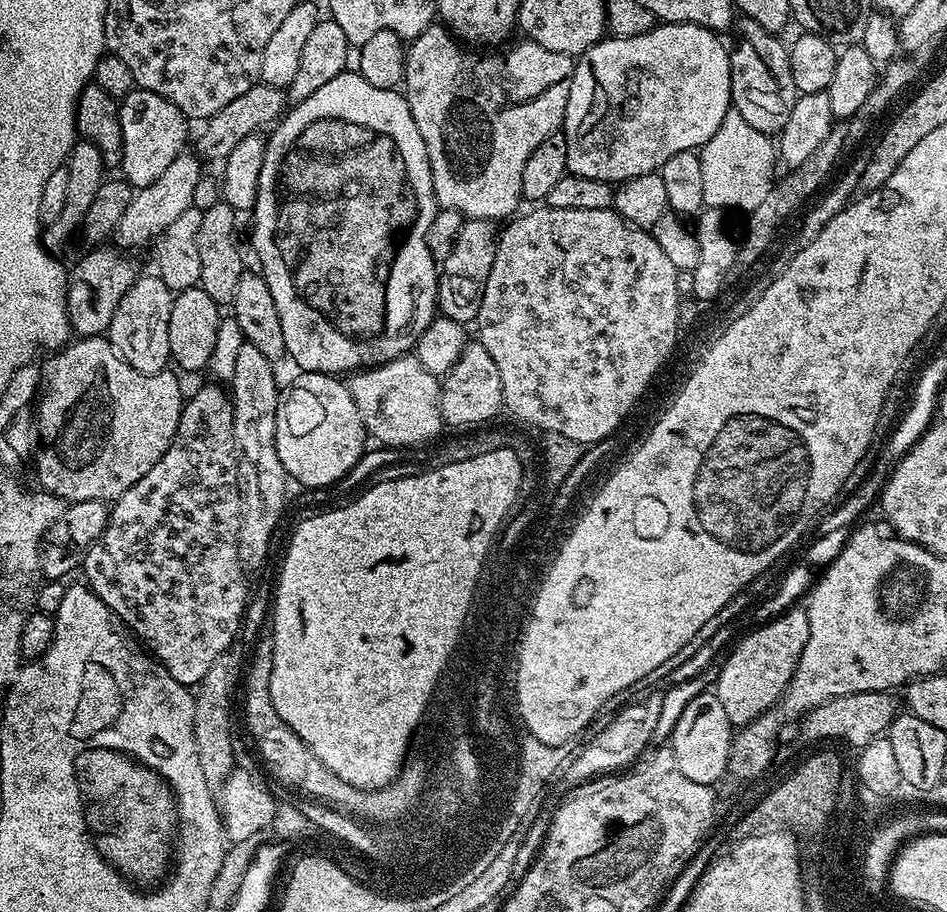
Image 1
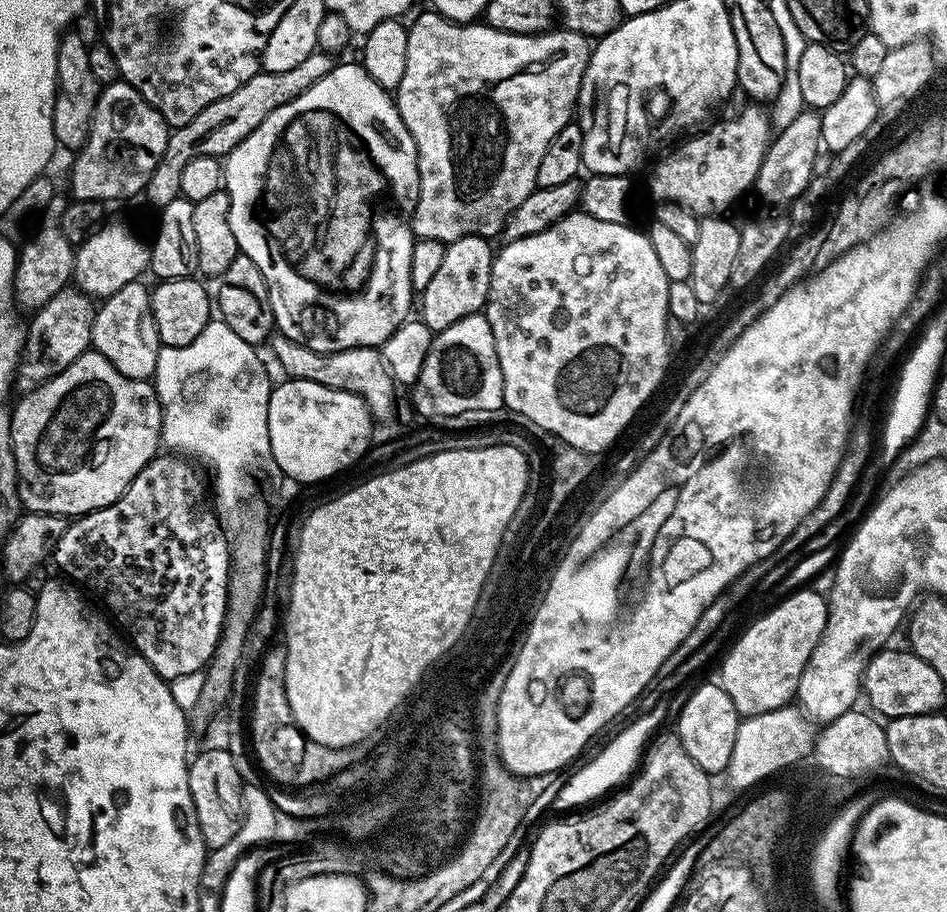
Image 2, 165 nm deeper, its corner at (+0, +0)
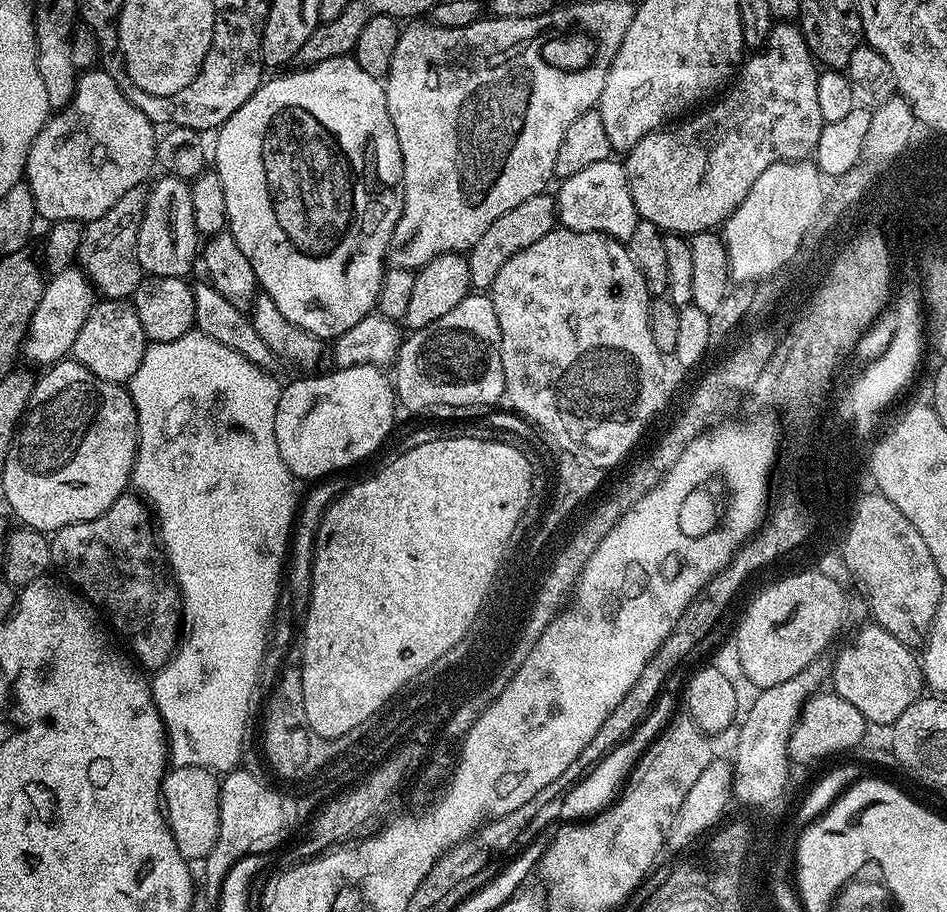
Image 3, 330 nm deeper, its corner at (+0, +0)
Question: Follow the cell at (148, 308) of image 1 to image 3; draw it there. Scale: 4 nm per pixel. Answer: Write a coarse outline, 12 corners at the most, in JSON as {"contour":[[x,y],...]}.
{"contour":[[101,299],[70,356],[127,385],[150,341],[128,300]]}

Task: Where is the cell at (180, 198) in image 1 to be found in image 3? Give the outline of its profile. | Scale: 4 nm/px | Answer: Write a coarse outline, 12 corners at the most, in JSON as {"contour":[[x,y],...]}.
{"contour":[[79,267],[55,273],[28,323],[23,359],[71,353],[98,293]]}

